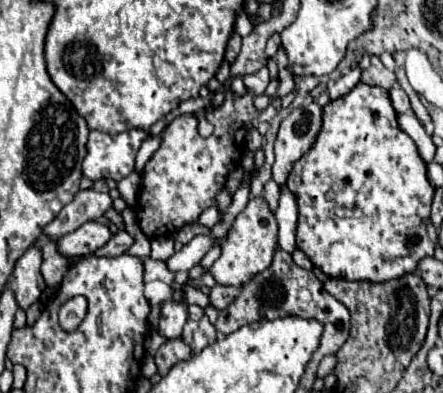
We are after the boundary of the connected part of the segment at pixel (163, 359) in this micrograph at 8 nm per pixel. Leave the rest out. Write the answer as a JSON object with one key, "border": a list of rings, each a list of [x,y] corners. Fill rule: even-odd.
{"border":[[[168,340],[166,344],[162,344],[156,352],[156,366],[158,366],[158,374],[164,376],[168,374],[168,370],[182,360],[192,358],[192,350],[190,346],[186,346],[182,340]]]}

